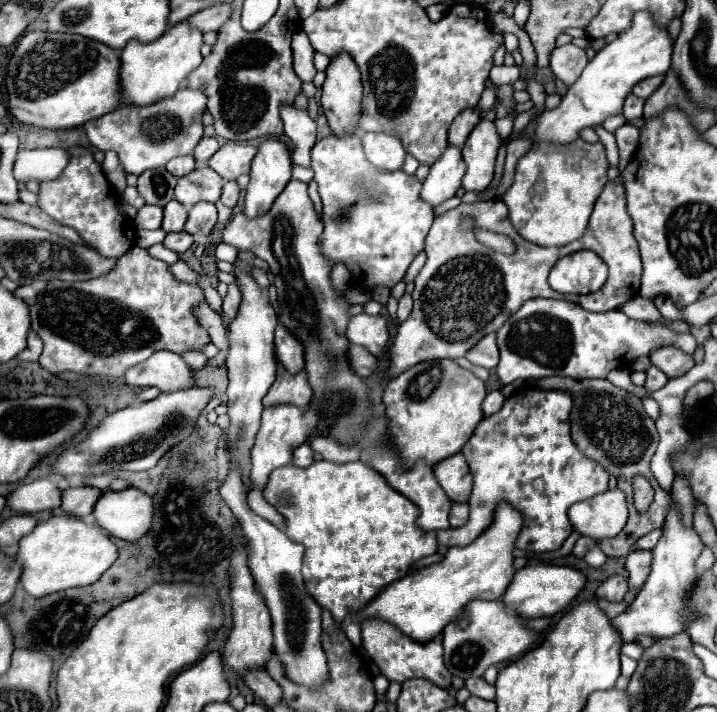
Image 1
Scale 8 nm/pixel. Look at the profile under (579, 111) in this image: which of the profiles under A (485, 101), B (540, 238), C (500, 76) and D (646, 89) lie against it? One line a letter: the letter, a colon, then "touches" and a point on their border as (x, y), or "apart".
A: apart
B: touches (556, 142)
C: apart
D: touches (646, 78)

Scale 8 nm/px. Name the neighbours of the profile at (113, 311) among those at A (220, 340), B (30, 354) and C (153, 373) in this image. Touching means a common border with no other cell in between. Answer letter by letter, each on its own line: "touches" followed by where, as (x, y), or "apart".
A: touches (200, 323)
B: touches (41, 341)
C: touches (149, 357)

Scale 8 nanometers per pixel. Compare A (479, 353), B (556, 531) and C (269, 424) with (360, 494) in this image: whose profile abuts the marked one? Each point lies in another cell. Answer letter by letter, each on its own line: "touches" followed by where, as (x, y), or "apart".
A: apart
B: touches (437, 538)
C: touches (272, 471)

